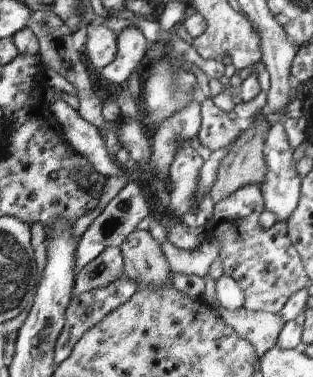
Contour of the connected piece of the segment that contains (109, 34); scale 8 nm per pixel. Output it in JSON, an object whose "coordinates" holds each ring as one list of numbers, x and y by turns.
{"coordinates":[[88,25,84,46,86,56,94,68,106,68,118,56,118,34,104,25]]}

